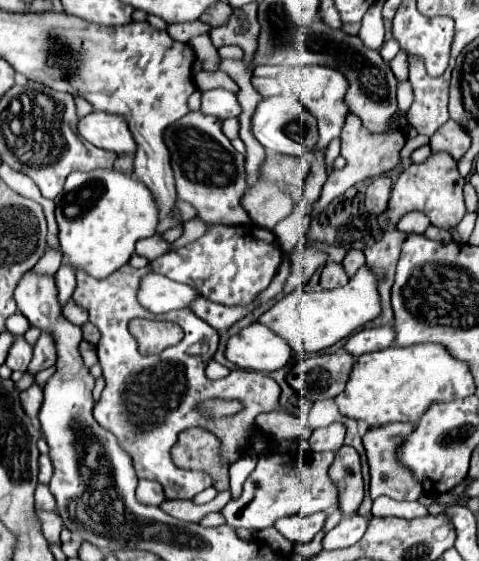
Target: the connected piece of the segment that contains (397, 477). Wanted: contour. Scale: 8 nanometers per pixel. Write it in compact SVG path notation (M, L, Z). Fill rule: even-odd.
M389 423L383 427L371 427L363 437L363 445L371 469L371 483L369 483L371 499L387 495L395 501L417 501L423 495L423 487L419 487L419 479L415 479L415 475L411 475L411 471L407 471L405 467L399 467L399 459L395 459L395 451L399 451L399 443L403 443L403 437L411 435L411 431L415 431L415 423Z

